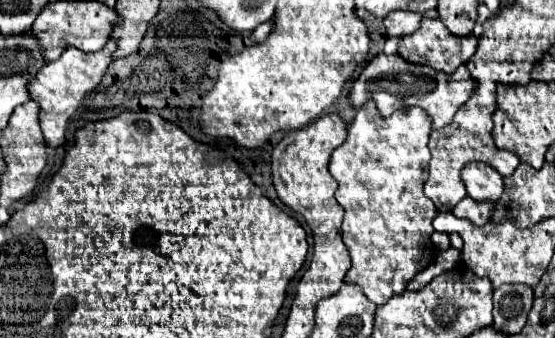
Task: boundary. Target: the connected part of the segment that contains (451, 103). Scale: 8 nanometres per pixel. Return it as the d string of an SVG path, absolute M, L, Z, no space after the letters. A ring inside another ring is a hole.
M378 54L376 58L372 58L372 62L362 70L358 82L358 92L366 92L366 98L374 98L376 106L380 110L382 116L392 114L394 110L404 110L410 106L418 106L422 108L434 122L434 130L448 126L454 118L454 114L458 112L458 108L474 94L478 82L470 76L466 66L460 66L454 74L446 74L446 72L438 72L430 66L420 66L414 62L404 60L400 54ZM396 102L402 102L402 106L398 106Z

